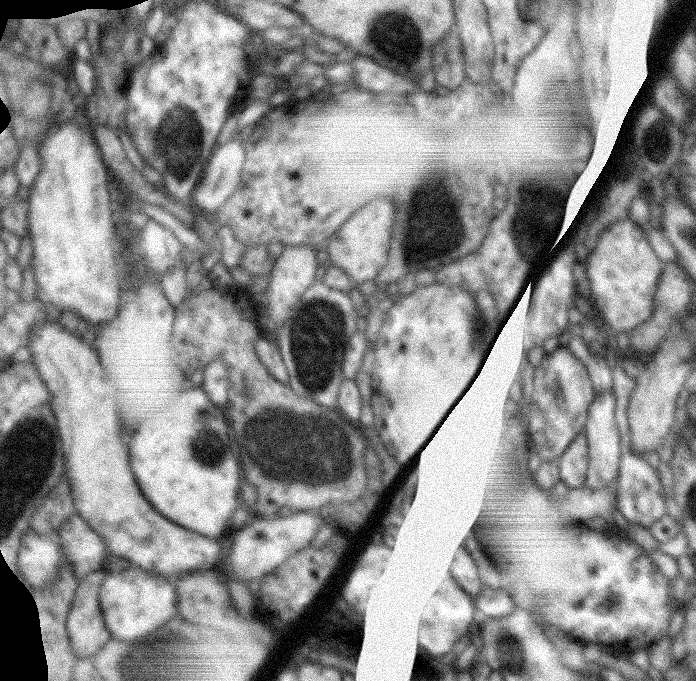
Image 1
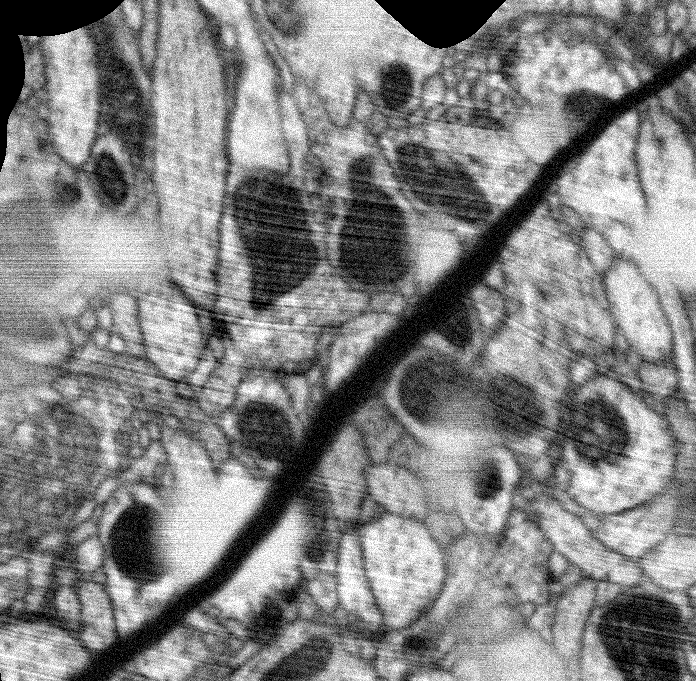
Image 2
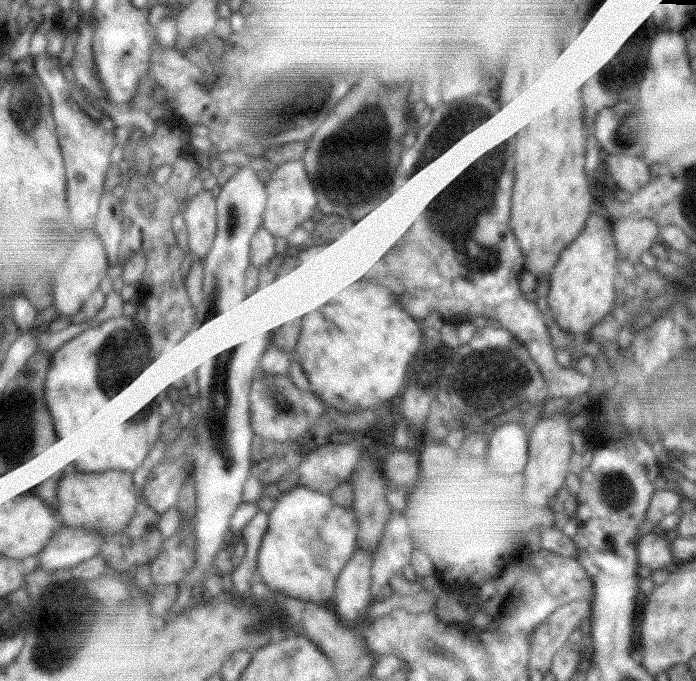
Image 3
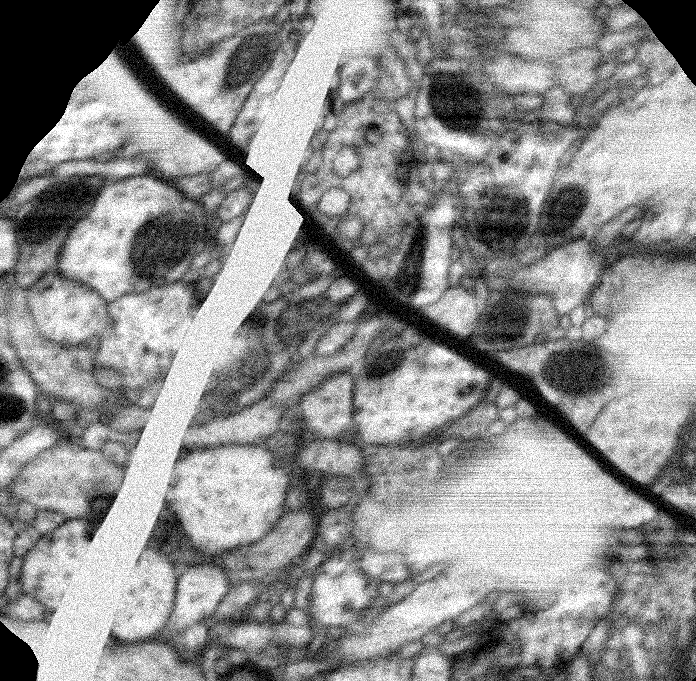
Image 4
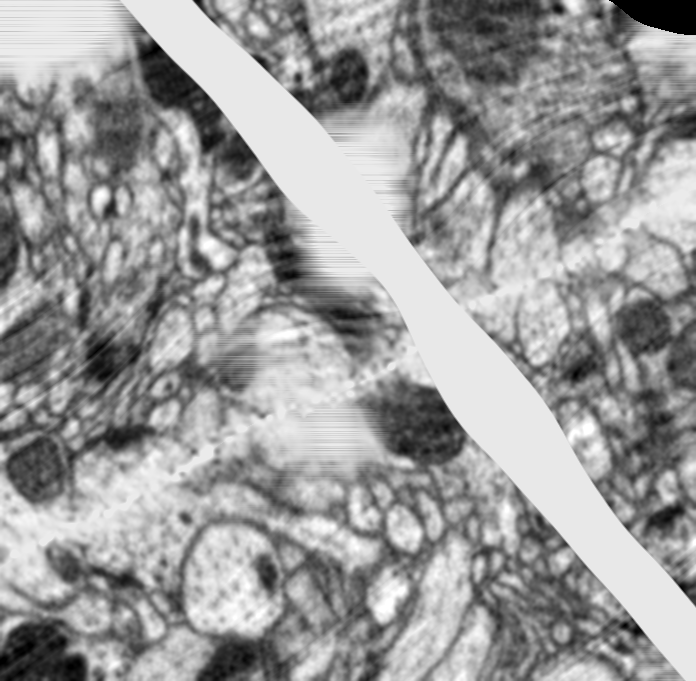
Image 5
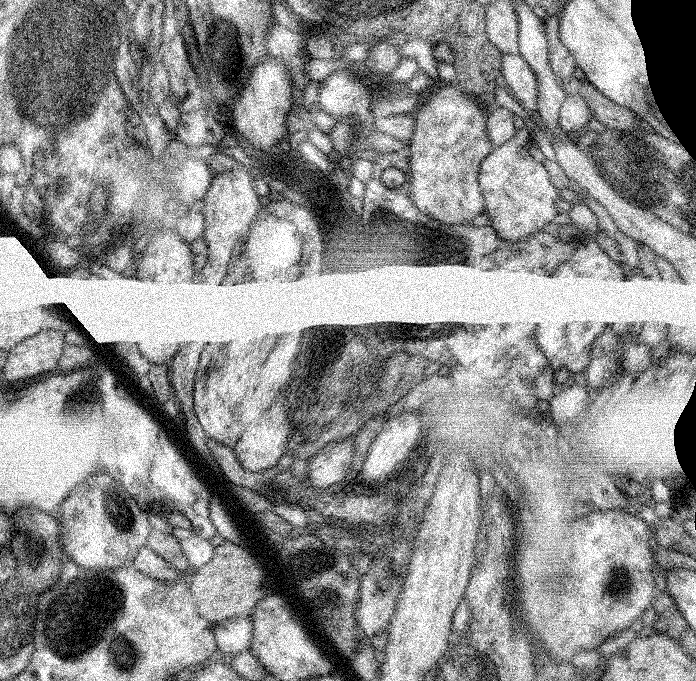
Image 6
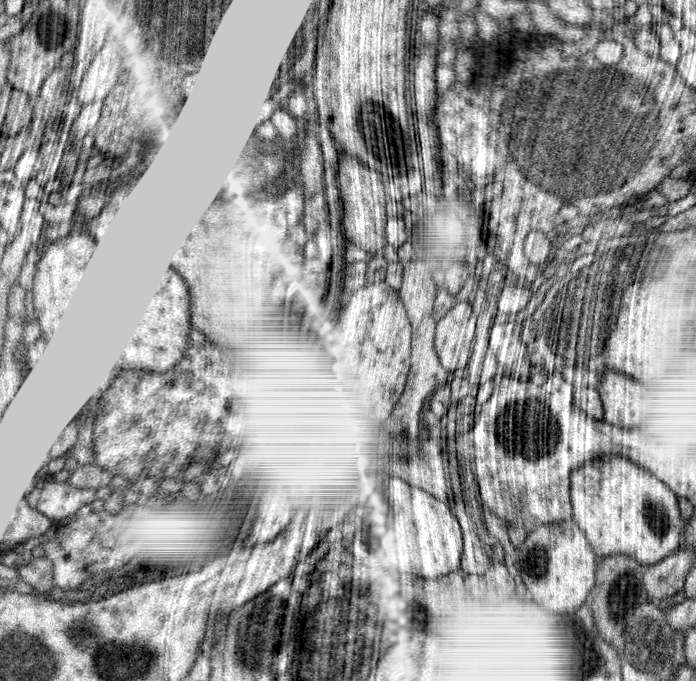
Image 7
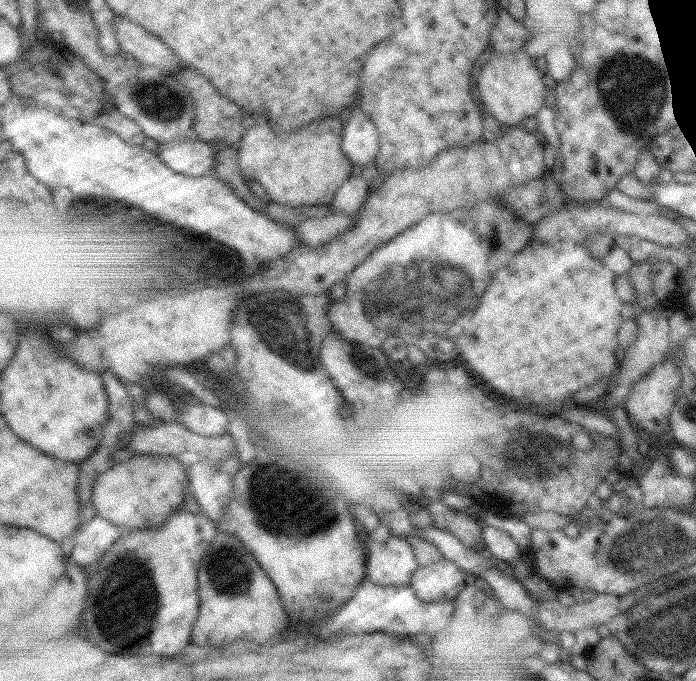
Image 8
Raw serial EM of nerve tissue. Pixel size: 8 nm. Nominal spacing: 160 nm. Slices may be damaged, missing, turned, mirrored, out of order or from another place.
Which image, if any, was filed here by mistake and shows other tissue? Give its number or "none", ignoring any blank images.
8

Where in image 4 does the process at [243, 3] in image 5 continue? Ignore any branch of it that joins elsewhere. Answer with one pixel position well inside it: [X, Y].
[514, 75]

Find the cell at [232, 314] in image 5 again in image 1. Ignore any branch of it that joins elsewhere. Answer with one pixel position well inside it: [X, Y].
[360, 241]

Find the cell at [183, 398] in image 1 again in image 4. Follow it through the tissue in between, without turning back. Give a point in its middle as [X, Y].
[140, 234]

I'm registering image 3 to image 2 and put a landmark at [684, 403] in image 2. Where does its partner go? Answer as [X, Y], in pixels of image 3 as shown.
[57, 318]

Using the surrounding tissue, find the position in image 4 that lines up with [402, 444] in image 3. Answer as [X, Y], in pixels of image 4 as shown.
[369, 487]

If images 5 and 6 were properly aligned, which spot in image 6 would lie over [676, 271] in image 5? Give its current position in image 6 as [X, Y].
[642, 121]

